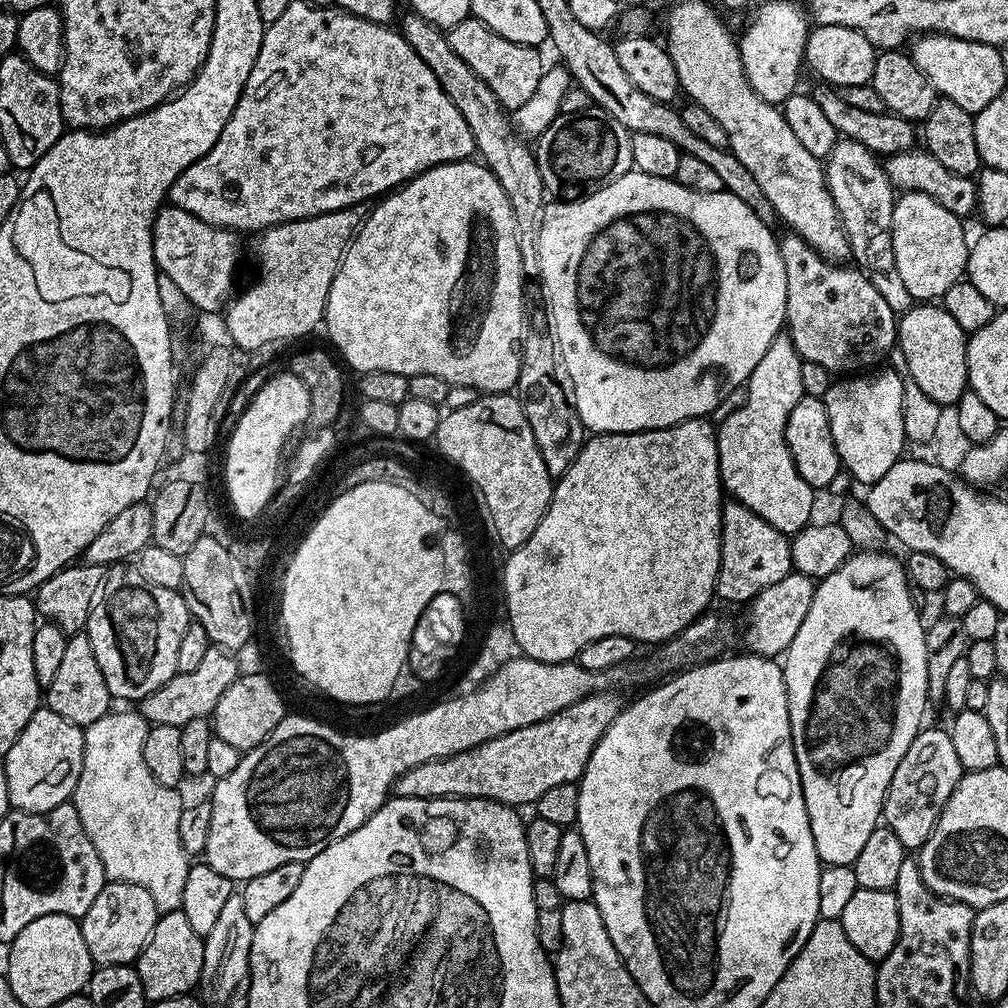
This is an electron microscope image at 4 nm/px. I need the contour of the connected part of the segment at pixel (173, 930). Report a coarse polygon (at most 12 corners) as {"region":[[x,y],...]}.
{"region":[[165,912],[134,962],[149,1001],[199,985],[204,937]]}

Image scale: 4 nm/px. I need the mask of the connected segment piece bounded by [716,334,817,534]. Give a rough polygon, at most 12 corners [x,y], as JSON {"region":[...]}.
{"region":[[788,335],[718,424],[723,491],[801,532],[817,493],[786,446],[805,396]]}

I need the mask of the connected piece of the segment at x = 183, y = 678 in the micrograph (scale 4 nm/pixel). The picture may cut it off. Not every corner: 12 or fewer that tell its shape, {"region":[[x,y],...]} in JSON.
{"region":[[209,646],[138,701],[149,725],[211,717],[238,675],[233,653]]}

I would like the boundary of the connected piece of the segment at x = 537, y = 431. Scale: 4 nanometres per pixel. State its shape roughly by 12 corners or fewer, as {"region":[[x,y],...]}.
{"region":[[417,12],[400,35],[434,70],[516,219],[526,331],[514,389],[546,470],[586,429],[552,329],[536,235],[546,189],[509,113]]}

